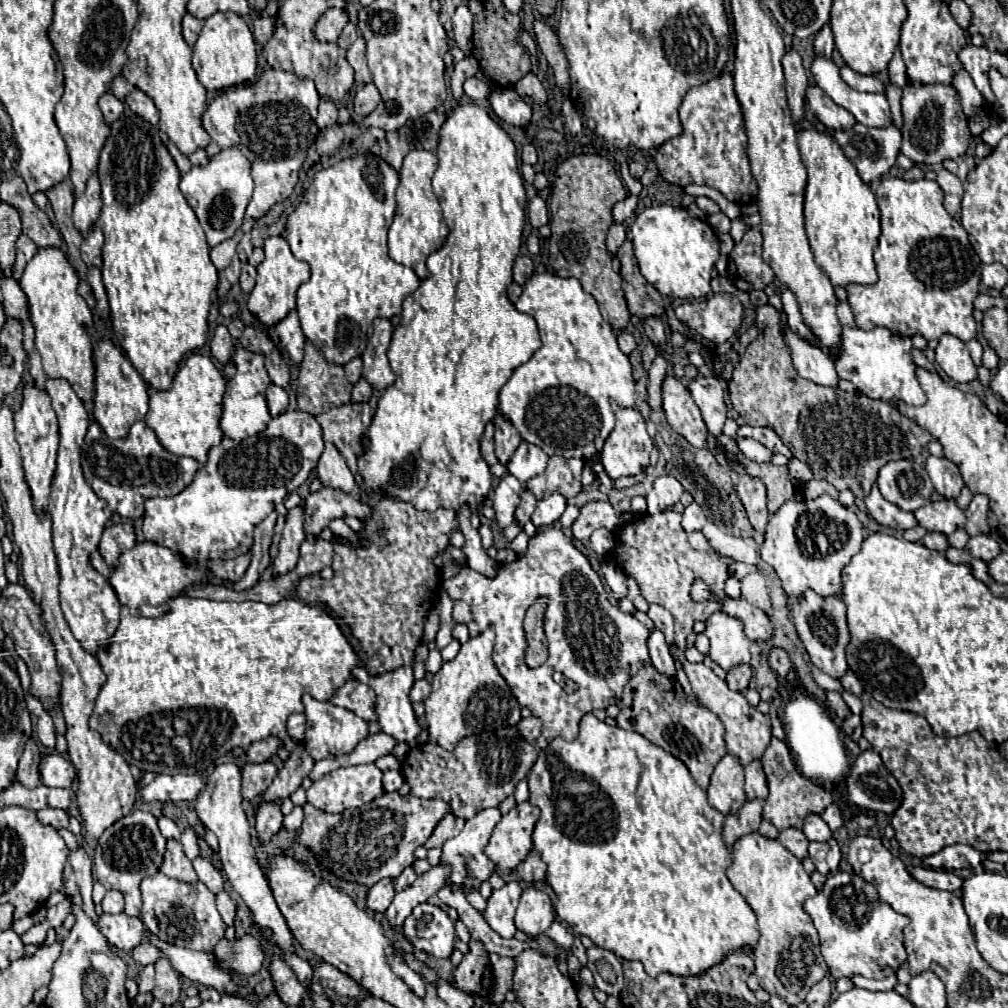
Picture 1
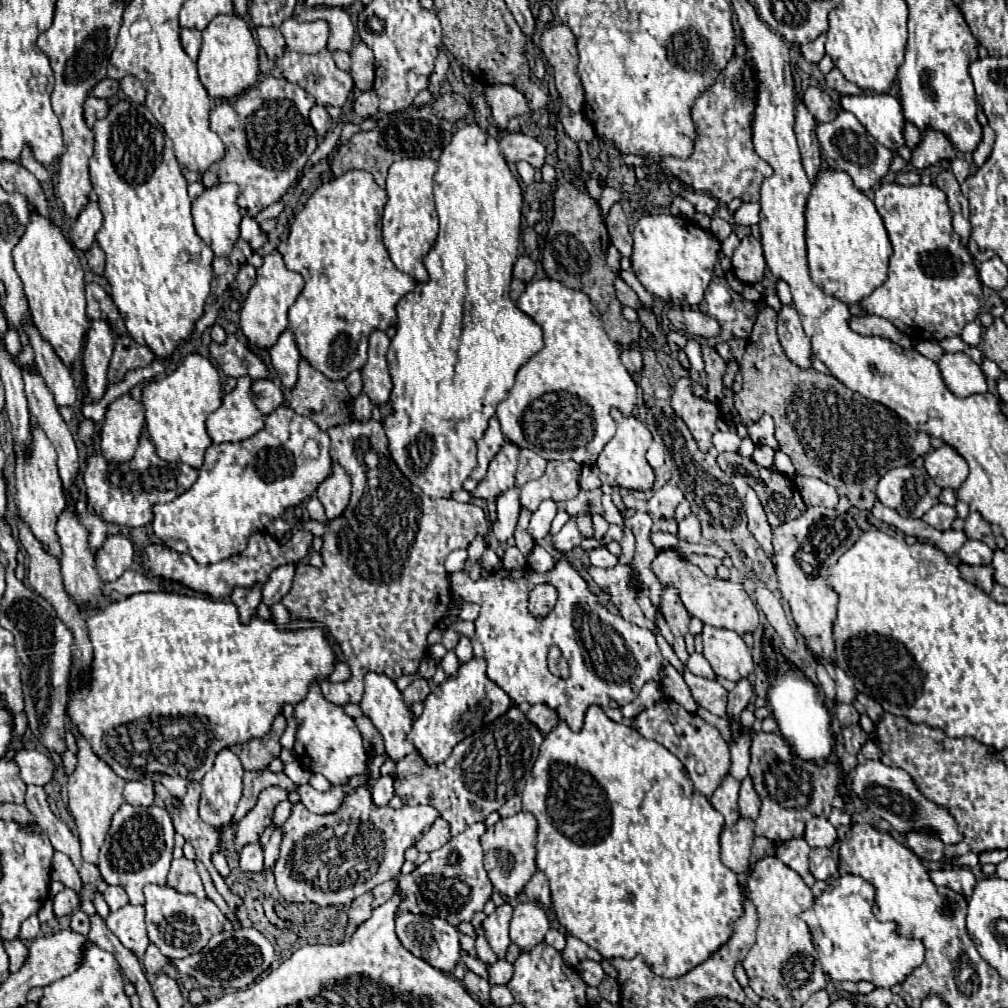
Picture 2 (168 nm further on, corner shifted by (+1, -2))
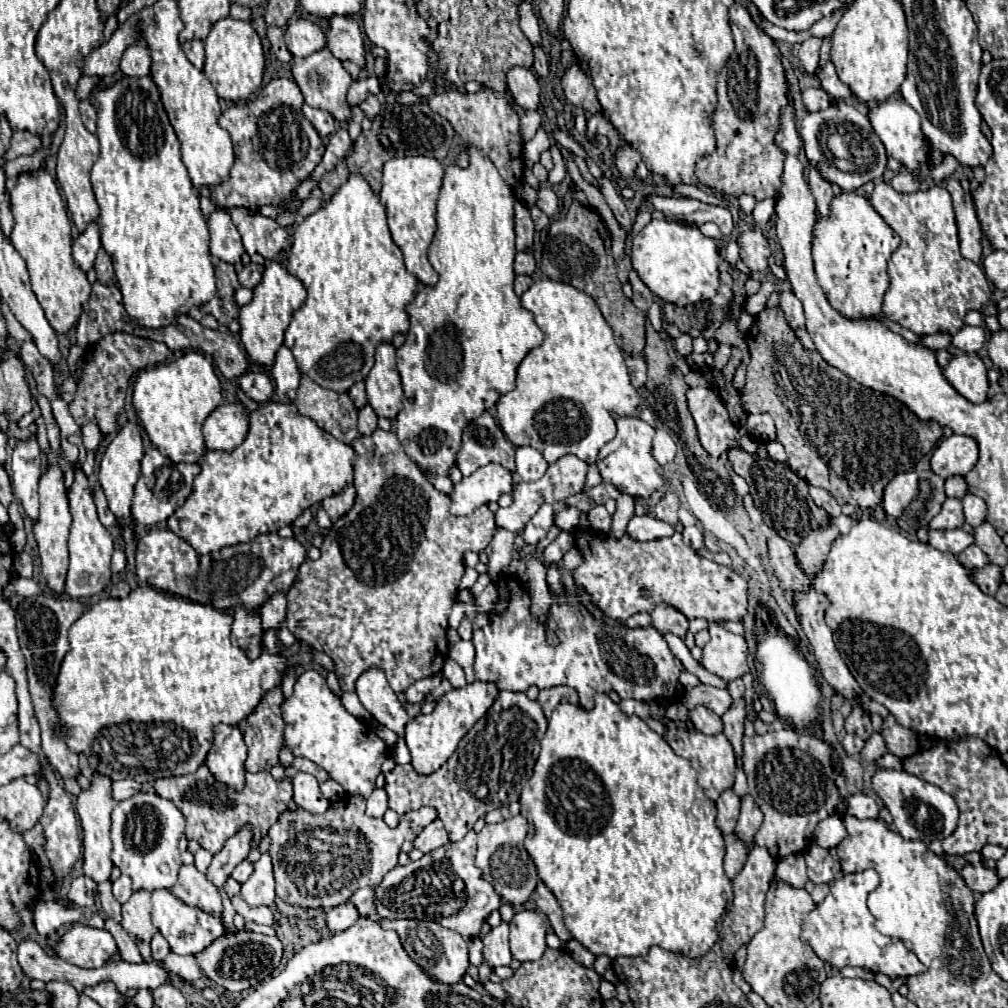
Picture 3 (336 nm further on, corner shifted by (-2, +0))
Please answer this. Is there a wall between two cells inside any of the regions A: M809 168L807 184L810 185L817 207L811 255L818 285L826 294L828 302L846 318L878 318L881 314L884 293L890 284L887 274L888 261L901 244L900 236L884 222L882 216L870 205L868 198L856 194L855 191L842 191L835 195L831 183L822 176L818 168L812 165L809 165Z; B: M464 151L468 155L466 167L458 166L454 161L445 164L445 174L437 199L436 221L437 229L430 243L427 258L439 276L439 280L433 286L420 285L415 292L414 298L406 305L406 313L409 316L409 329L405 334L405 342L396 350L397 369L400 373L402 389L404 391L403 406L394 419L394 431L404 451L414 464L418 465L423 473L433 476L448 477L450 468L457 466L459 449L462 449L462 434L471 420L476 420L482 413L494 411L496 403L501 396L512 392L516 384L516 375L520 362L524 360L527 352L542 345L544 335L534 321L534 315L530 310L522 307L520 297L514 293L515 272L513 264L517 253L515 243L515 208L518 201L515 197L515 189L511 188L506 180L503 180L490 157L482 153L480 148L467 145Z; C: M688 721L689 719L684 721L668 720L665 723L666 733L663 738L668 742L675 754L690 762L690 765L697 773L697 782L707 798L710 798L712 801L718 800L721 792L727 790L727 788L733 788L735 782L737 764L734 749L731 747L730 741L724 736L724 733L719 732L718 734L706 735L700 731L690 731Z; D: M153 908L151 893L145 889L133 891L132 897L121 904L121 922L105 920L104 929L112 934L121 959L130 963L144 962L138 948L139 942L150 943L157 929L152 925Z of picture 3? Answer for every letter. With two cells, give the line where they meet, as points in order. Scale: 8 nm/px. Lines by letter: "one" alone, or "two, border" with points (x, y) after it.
A: two, border (834, 194), (830, 200), (828, 213), (826, 215), (817, 215)
B: one
C: one
D: two, border (118, 923), (126, 934), (137, 945)

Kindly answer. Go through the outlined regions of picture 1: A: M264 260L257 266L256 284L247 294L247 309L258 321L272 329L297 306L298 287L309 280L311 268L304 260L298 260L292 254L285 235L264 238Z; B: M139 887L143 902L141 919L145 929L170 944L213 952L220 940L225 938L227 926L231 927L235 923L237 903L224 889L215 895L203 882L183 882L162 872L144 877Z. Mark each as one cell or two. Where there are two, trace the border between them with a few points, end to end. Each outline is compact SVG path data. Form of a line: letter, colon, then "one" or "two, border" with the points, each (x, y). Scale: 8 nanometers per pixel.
A: one
B: two, border (215, 895), (214, 903), (217, 912), (227, 925)

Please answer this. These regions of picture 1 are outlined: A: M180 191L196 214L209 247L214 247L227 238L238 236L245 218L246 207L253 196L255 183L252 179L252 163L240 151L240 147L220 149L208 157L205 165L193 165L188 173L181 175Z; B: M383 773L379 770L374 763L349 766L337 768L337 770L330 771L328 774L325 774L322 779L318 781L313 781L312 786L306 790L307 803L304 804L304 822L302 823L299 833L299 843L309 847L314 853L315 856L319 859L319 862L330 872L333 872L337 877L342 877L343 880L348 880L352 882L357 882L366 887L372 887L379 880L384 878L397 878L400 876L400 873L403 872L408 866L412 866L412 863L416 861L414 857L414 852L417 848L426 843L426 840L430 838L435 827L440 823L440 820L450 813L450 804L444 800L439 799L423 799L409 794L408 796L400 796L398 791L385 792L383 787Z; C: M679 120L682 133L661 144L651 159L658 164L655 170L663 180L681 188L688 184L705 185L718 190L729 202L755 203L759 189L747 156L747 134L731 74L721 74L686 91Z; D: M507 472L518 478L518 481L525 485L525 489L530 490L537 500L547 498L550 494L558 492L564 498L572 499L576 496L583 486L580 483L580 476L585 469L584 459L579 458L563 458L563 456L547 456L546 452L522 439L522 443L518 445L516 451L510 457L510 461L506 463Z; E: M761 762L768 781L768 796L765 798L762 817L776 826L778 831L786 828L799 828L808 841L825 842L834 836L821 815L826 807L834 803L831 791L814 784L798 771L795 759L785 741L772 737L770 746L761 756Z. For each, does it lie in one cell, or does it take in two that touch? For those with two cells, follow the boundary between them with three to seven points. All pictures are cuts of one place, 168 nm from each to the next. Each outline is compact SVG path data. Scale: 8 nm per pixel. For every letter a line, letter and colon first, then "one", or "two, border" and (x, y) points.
A: one
B: two, border (385, 793), (359, 807), (344, 809), (339, 813), (325, 811), (307, 803)
C: one
D: two, border (549, 457), (546, 467), (524, 484)
E: two, border (820, 815), (817, 813), (809, 814), (803, 820), (802, 828)

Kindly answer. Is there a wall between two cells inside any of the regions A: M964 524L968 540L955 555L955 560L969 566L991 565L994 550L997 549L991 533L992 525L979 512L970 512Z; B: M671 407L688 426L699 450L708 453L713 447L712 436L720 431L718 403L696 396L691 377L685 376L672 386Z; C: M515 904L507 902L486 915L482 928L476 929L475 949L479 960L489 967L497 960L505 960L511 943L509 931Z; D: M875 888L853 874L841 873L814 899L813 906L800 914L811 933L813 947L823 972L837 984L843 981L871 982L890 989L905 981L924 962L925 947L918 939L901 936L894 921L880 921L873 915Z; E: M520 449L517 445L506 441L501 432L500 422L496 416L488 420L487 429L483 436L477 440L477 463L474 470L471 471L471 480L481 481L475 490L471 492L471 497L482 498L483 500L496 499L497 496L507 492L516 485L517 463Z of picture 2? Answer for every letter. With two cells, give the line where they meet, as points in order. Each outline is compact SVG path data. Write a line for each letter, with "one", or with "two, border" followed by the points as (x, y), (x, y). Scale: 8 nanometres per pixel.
A: two, border (968, 539), (982, 541), (993, 551)
B: one
C: two, border (482, 928), (487, 944), (498, 959)
D: one
E: two, border (506, 441), (490, 460), (485, 475), (479, 480)

